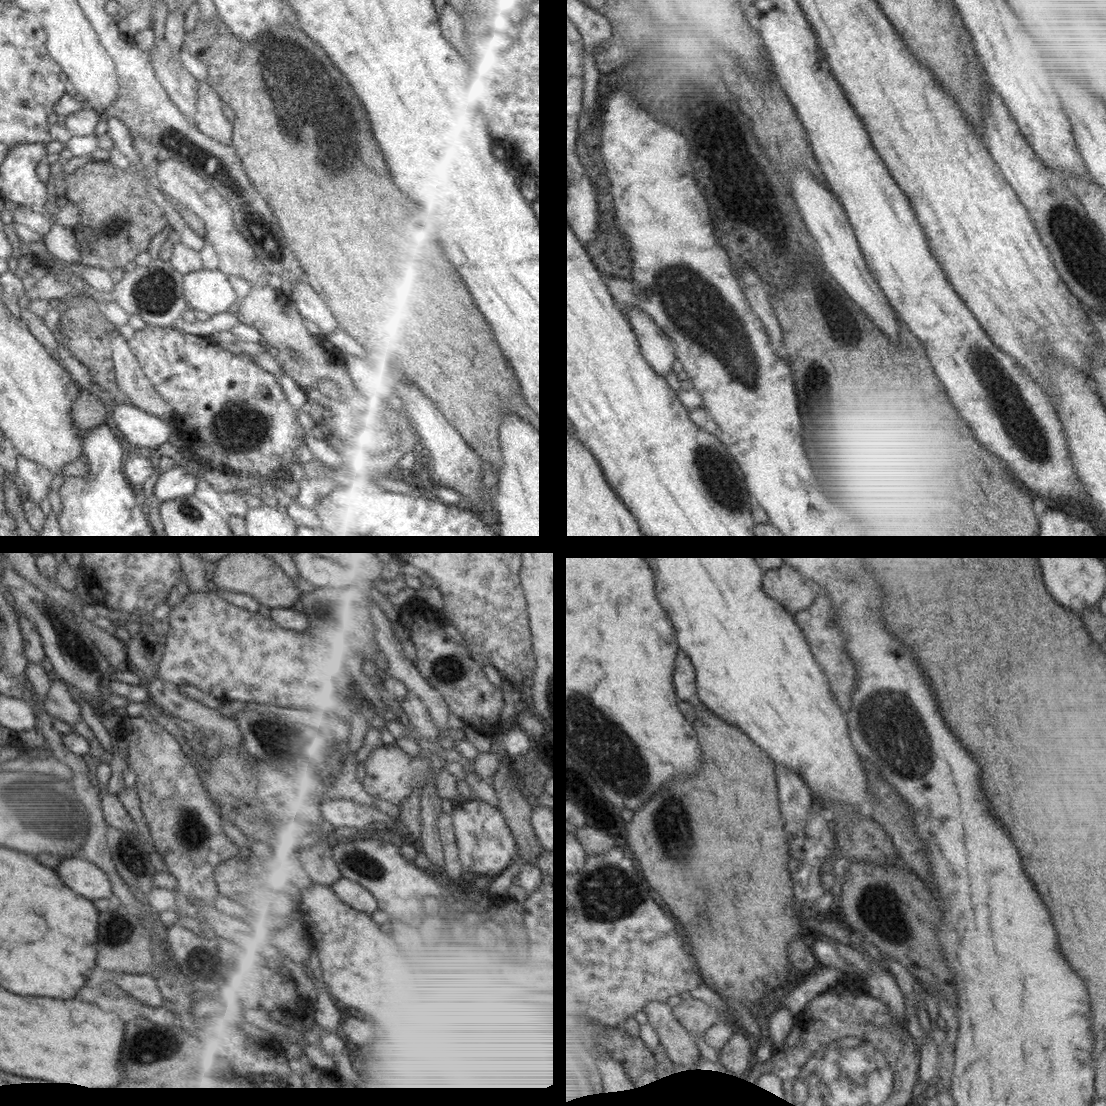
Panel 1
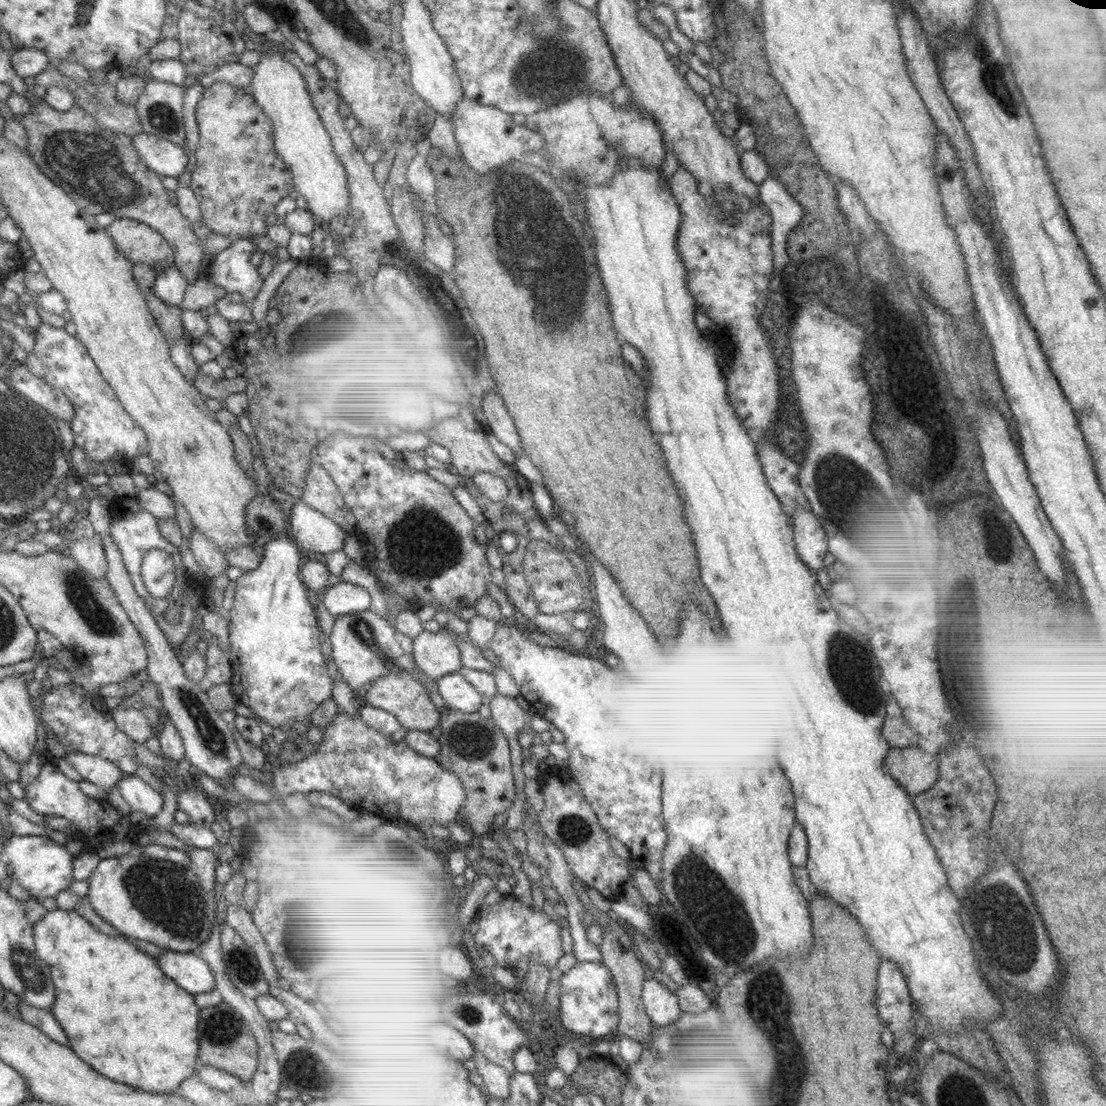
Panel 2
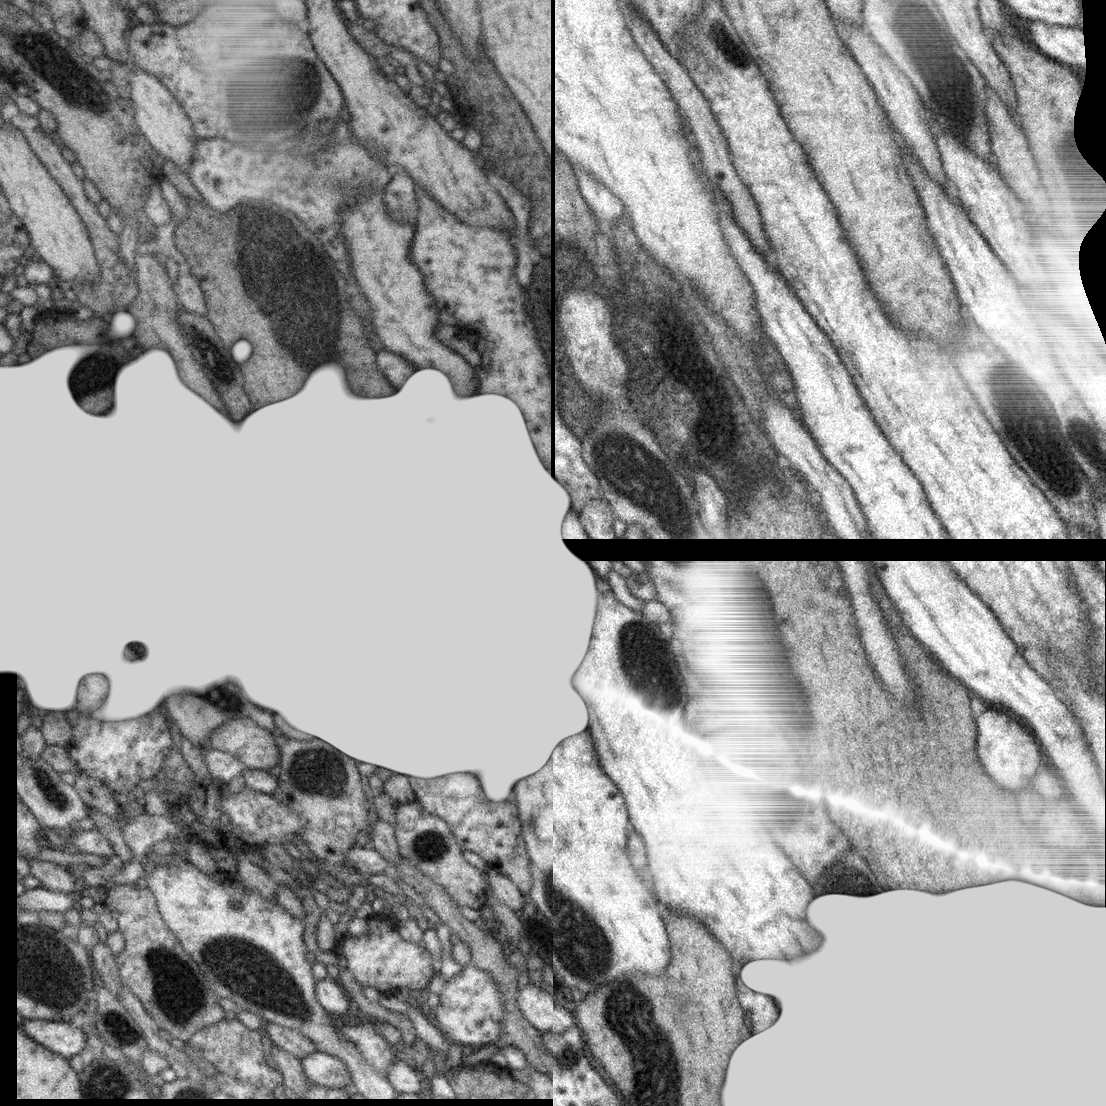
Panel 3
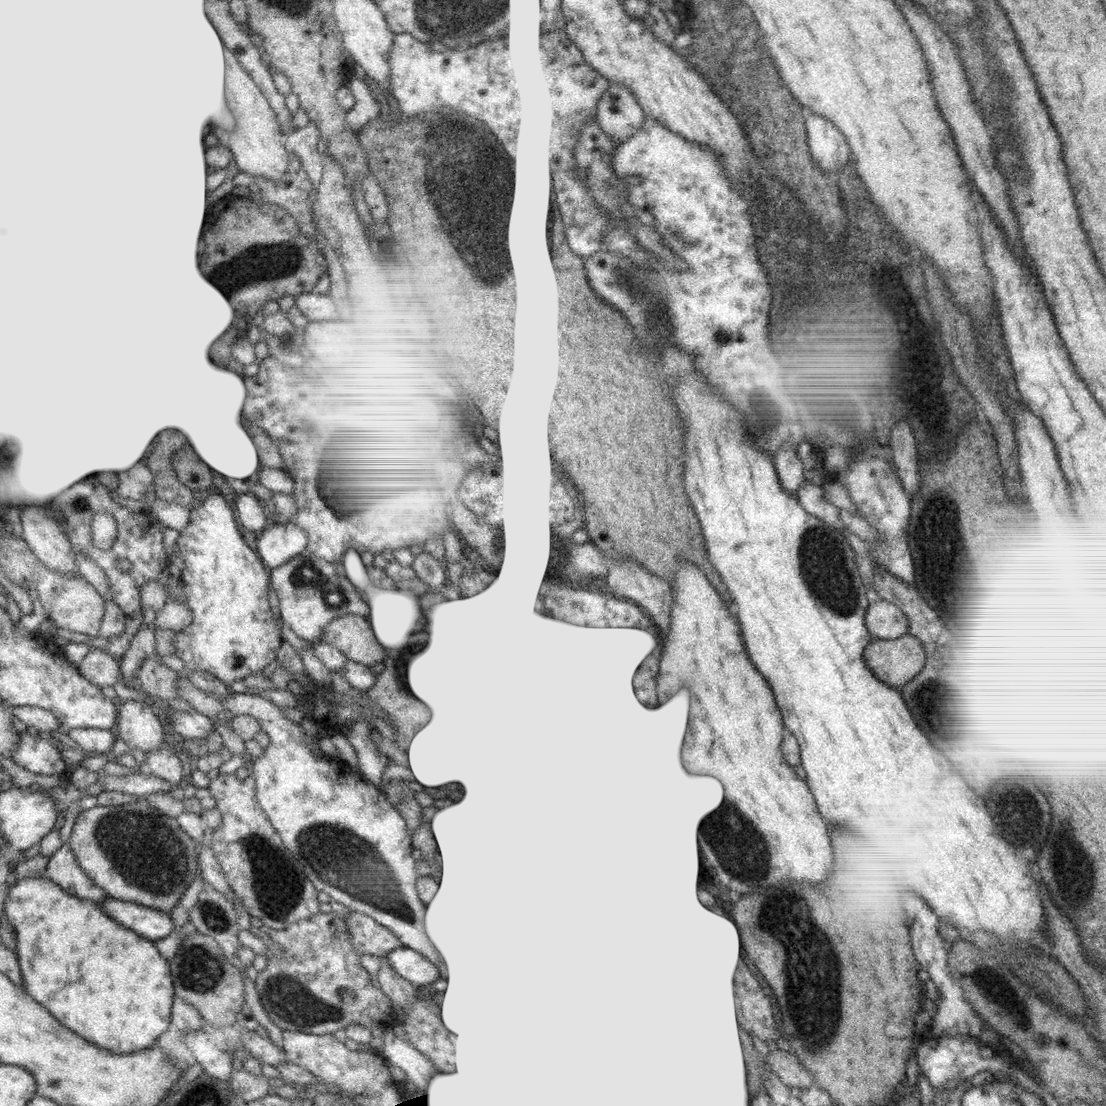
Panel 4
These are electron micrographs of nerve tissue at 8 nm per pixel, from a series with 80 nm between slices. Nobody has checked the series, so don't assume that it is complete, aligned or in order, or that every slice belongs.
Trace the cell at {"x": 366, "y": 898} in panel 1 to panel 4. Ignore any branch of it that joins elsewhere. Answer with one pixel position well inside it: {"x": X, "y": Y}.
{"x": 406, "y": 963}

